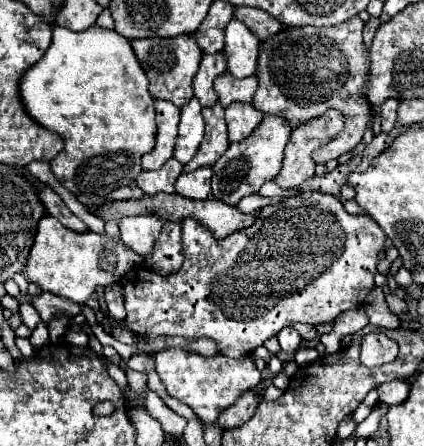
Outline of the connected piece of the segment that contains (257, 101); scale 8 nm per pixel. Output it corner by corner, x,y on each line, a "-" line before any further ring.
357,16
329,28
283,28
279,34
261,42
255,72
259,88
255,92
253,106
265,114
281,114
289,120
291,128
321,116
327,108
341,110
345,116
345,132
313,152
313,160
317,164
327,164
329,160
355,150
365,128
371,124
371,108
361,100
367,62
369,60
363,50
363,22

